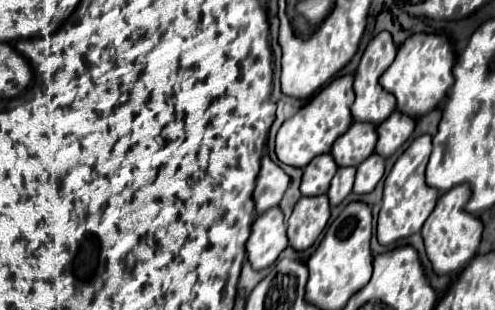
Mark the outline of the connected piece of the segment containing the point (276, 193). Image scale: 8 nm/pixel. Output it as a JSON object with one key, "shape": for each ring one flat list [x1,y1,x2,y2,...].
{"shape":[[270,156,262,158,262,168,256,180,256,190,254,190,254,202,256,202,256,212,264,214,266,210,274,208,280,204,286,188,290,184,288,174,270,160]]}

